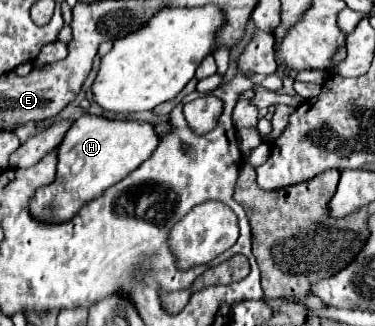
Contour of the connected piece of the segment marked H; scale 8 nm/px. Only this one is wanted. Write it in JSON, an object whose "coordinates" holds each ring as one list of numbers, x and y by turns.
{"coordinates":[[85,113,73,123,59,145,59,165,55,183,41,187,31,199,31,215,45,223,65,223,77,215,79,207,103,195,105,189,125,179,157,149,159,137,151,123,131,119,107,119]]}

